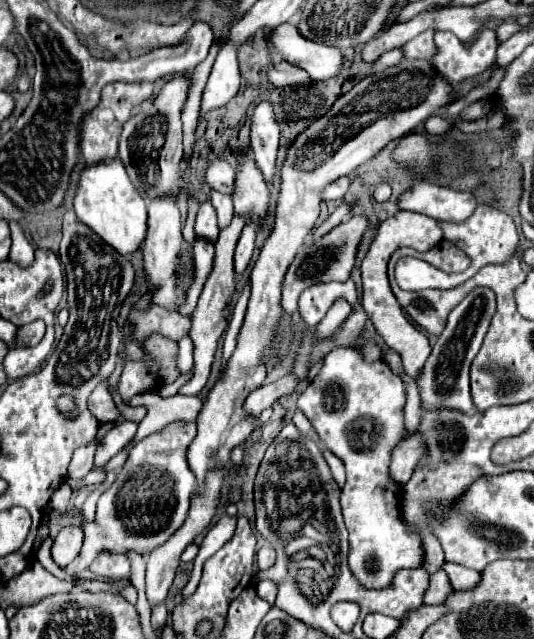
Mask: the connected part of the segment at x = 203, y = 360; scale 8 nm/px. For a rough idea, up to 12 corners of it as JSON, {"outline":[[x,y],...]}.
{"outline":[[245,218],[215,244],[213,270],[193,312],[193,376],[179,394],[197,396],[209,378],[235,292],[233,252]]}

